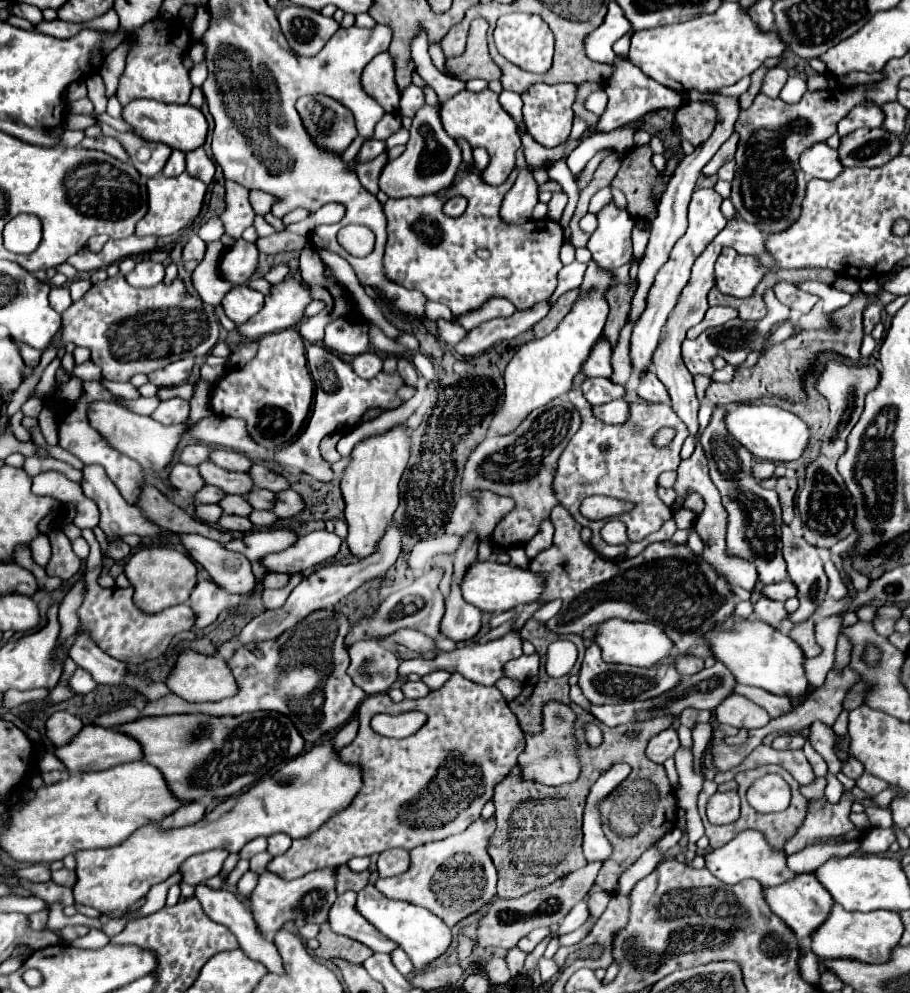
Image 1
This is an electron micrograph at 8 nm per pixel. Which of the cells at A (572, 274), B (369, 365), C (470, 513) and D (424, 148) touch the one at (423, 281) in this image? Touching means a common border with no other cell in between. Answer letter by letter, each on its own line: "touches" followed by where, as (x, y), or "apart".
A: touches (557, 281)
B: apart
C: apart
D: touches (429, 193)

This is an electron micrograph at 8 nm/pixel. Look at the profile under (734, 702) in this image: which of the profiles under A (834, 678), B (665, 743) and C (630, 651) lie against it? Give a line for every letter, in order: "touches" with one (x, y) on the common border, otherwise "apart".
A: touches (762, 726)
B: apart
C: apart

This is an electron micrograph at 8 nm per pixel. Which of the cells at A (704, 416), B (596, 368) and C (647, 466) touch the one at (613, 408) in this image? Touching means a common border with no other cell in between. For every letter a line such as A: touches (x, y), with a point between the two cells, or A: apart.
A: apart
B: apart
C: touches (610, 423)

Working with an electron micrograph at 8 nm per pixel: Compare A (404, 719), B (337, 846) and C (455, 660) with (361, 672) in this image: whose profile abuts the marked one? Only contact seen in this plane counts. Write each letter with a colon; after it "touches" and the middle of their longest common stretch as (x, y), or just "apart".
A: apart
B: touches (377, 693)
C: touches (397, 669)

